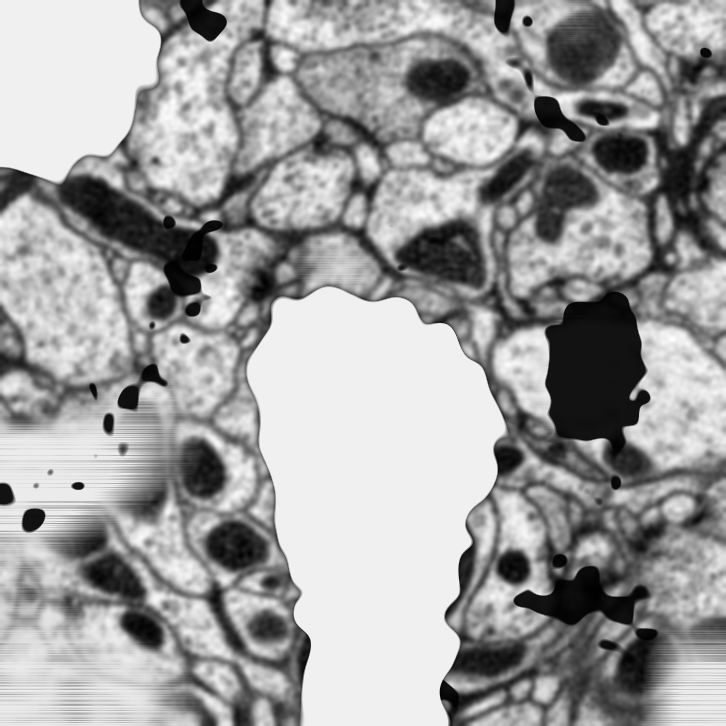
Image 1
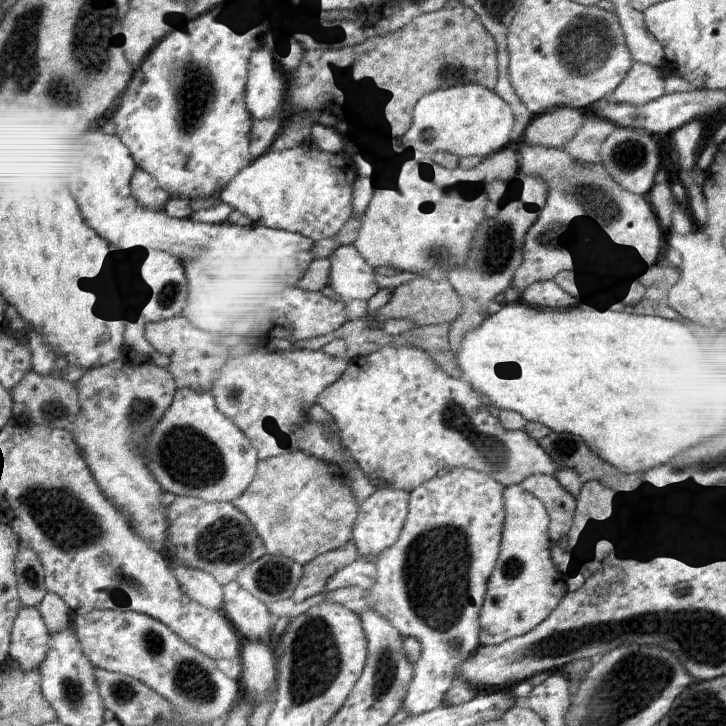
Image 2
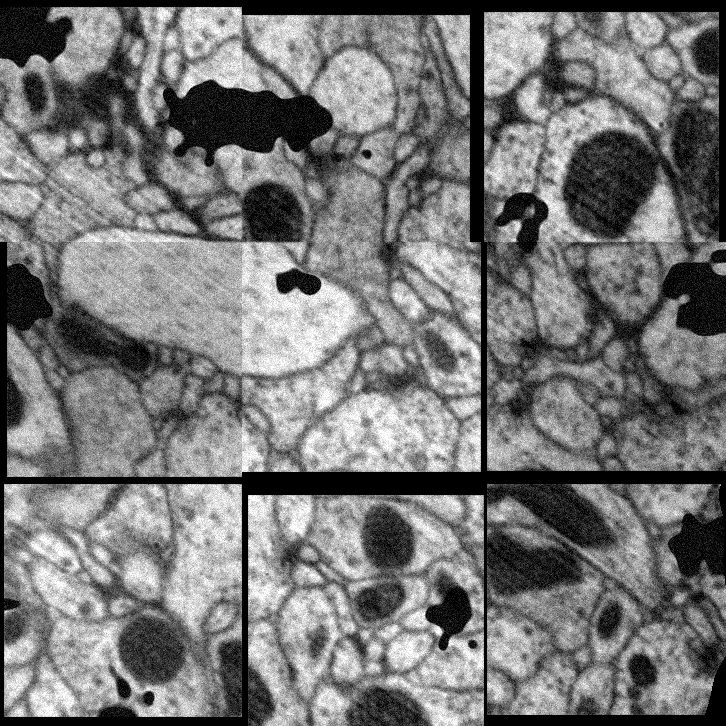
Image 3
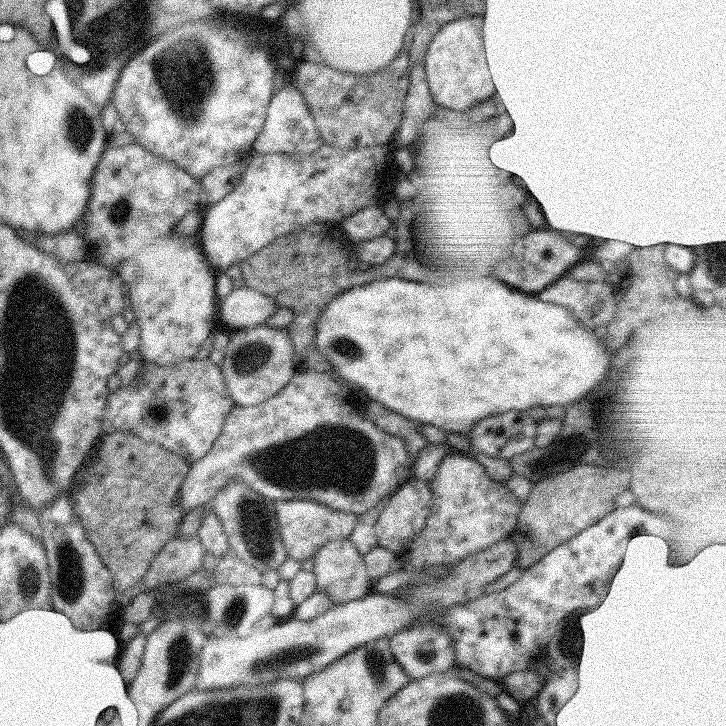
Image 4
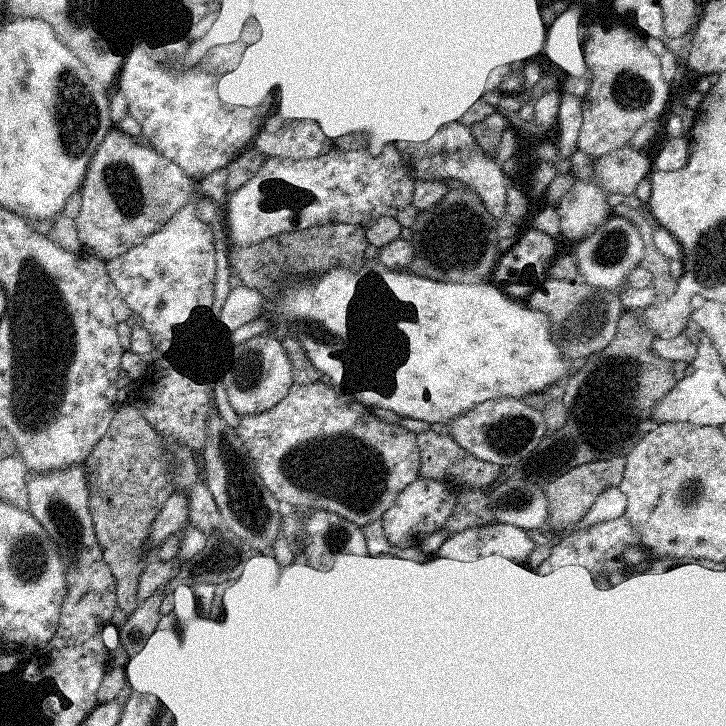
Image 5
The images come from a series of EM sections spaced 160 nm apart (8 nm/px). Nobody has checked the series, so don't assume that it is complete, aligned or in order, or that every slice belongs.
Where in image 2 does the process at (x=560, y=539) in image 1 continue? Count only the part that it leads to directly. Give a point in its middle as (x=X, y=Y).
(x=562, y=504)

